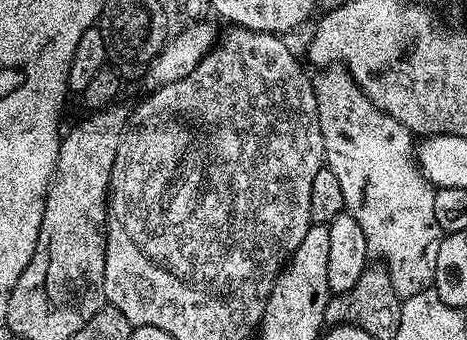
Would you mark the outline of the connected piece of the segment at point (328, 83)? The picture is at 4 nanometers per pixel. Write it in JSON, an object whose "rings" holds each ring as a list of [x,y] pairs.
{"rings":[[[329,67],[320,73],[322,74],[318,78],[314,78],[313,90],[316,95],[320,134],[323,135],[323,163],[334,172],[335,179],[342,188],[346,212],[351,214],[363,232],[364,242],[367,243],[366,254],[372,260],[384,264],[391,275],[391,285],[401,300],[432,288],[436,258],[444,233],[436,222],[436,190],[417,168],[414,134],[405,124],[374,107],[348,70]]]}

